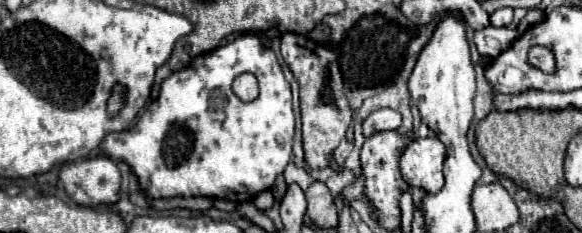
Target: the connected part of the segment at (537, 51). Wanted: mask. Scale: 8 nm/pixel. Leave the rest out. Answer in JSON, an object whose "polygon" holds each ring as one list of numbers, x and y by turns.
{"polygon":[[533,46,529,50,529,62,537,68,541,68,543,72,553,72,555,70,555,60,553,60,553,54,551,50,543,48,543,46]]}

